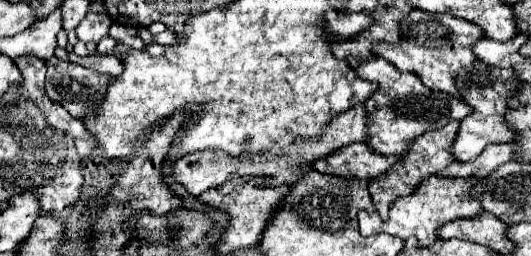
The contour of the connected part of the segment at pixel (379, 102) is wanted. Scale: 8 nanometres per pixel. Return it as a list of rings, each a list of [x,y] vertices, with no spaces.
[[[376,57],[366,63],[350,61],[350,65],[360,73],[360,77],[368,81],[378,81],[378,91],[366,101],[368,111],[372,113],[372,121],[376,121],[376,129],[372,129],[372,137],[368,139],[368,145],[372,145],[378,153],[384,155],[406,155],[408,145],[432,131],[444,127],[452,119],[452,103],[448,103],[446,93],[436,93],[428,89],[416,73],[400,73],[390,61]]]

